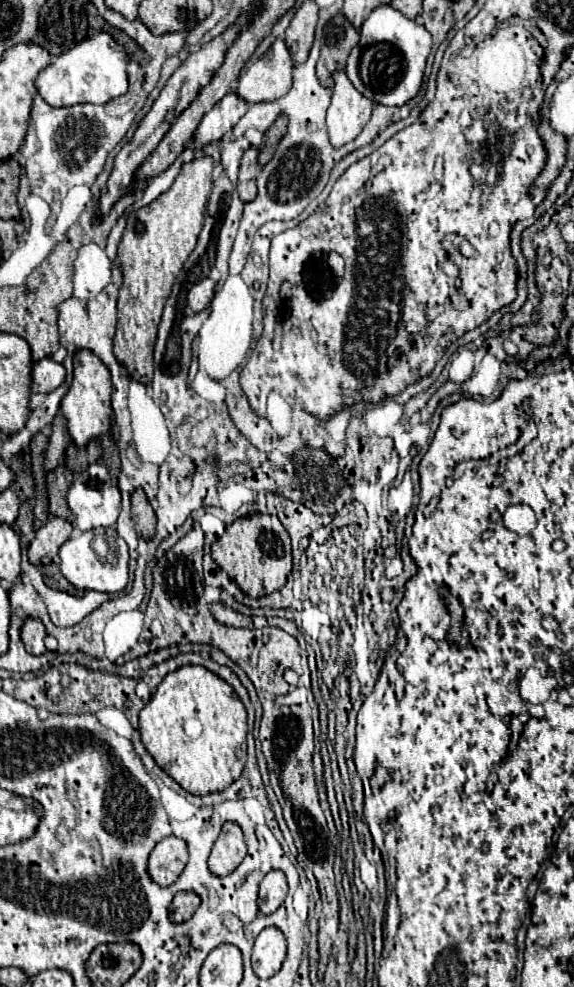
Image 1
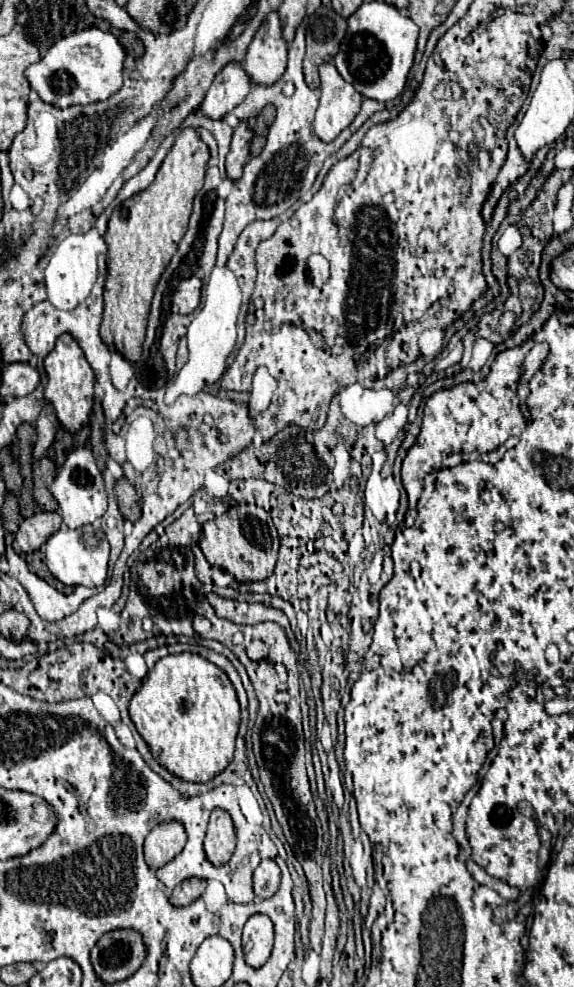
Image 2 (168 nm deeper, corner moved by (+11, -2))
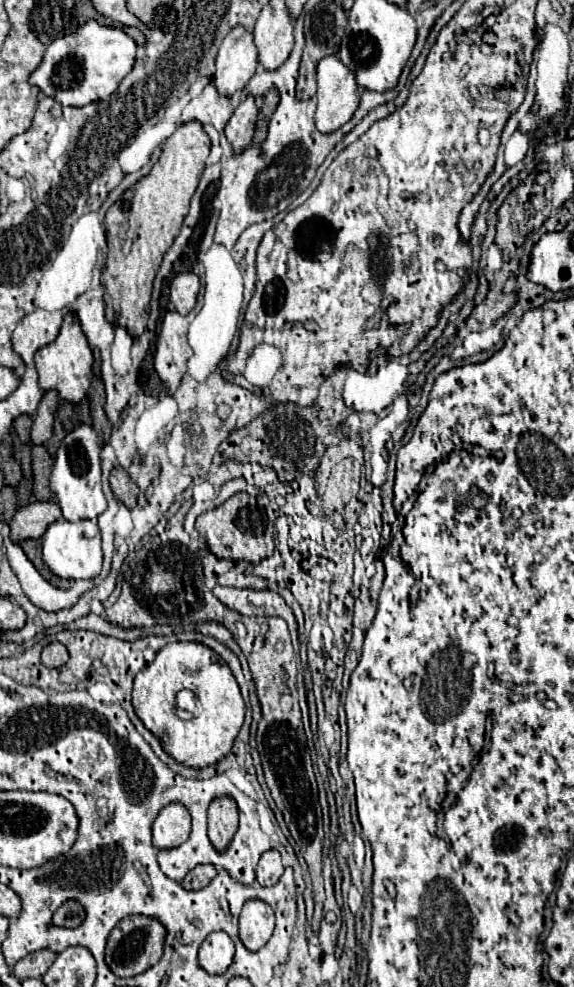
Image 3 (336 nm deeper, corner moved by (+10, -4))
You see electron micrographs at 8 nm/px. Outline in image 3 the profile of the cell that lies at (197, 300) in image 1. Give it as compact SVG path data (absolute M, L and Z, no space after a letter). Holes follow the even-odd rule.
M181 273L171 283L171 303L179 315L187 315L197 301L199 277L195 273Z

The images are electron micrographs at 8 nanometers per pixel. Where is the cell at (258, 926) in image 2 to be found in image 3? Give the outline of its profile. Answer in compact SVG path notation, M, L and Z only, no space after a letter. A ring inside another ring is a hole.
M247 901L239 917L239 937L249 951L259 951L275 929L273 909L263 901Z

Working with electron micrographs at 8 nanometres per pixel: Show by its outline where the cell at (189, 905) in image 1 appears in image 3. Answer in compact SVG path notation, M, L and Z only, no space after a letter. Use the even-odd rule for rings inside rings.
M199 865L199 867L195 867L193 871L189 871L189 873L185 875L185 879L183 879L181 885L183 885L187 891L199 891L199 889L207 887L209 881L211 881L215 875L217 875L217 871L215 871L213 865Z

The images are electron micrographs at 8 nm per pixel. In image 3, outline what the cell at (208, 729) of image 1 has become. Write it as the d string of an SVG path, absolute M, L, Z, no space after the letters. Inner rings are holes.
M181 641L165 645L155 661L135 677L133 709L143 725L161 741L163 751L177 763L193 769L209 767L225 759L245 717L245 703L229 665L205 645ZM181 689L193 691L203 707L201 715L191 721L175 715L175 695Z

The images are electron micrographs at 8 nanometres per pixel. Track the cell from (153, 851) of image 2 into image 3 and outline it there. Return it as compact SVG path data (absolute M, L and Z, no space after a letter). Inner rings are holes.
M171 803L159 811L153 823L153 847L159 851L175 849L189 839L189 831L191 831L189 811L179 803Z

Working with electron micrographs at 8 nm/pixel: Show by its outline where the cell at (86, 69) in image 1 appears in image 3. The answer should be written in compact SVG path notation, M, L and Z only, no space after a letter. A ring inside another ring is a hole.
M91 19L75 33L55 39L47 47L41 65L29 75L29 83L61 105L83 107L91 101L107 99L117 91L121 79L133 69L135 49L137 45L127 33L115 27L103 27Z

